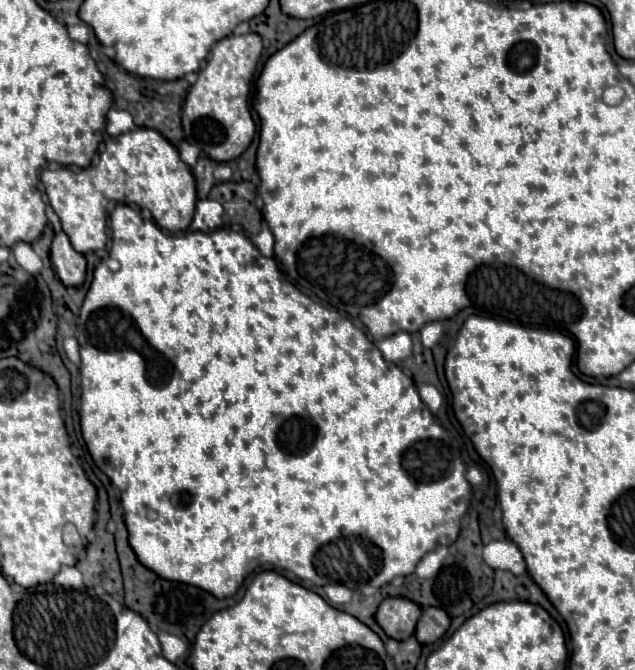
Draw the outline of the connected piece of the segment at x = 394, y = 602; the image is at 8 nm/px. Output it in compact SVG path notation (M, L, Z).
M389 597L379 605L375 619L391 639L403 641L413 635L419 615L421 609L417 603L403 597Z

